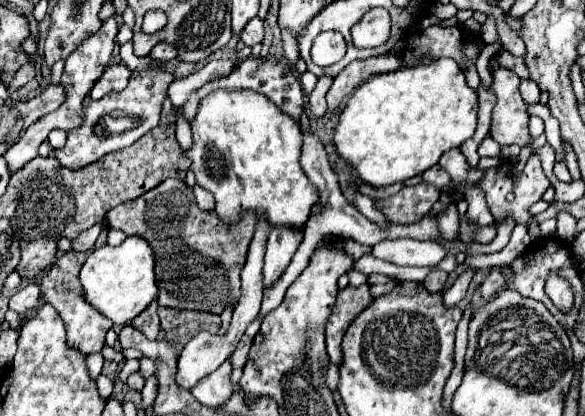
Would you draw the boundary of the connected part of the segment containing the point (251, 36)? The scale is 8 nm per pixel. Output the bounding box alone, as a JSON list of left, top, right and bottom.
[241,17,263,47]

